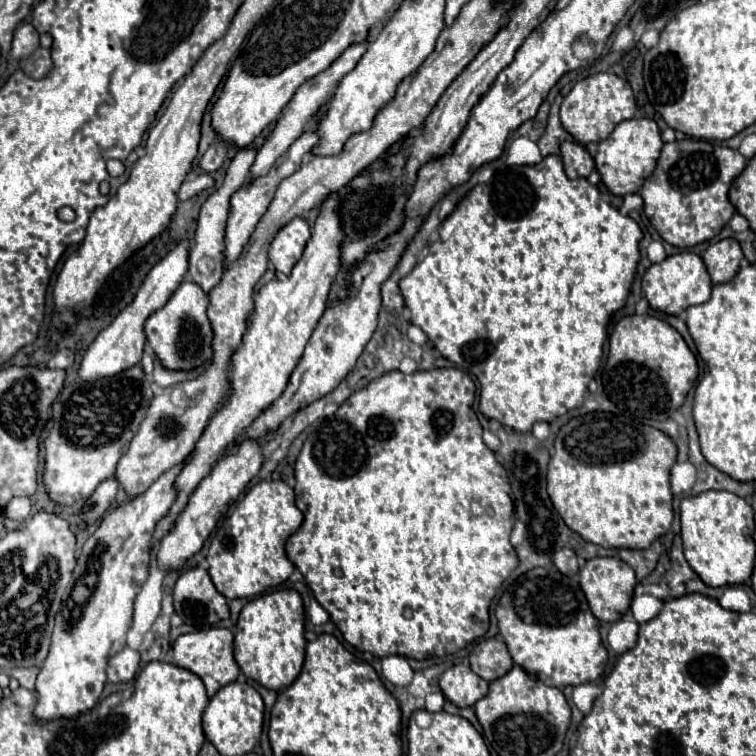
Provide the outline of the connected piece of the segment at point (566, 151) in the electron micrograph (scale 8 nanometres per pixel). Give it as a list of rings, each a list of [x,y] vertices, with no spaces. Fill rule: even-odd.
[[[577,142],[561,144],[561,160],[569,178],[587,178],[595,168],[589,152],[583,148],[583,144]]]

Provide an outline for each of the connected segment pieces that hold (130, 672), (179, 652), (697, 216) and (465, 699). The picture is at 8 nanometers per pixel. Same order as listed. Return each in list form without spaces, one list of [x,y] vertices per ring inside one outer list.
[[[123,648],[115,656],[109,658],[107,664],[107,680],[109,682],[129,682],[135,678],[135,672],[139,668],[139,652],[133,648]]]
[[[209,628],[179,636],[173,642],[173,664],[197,674],[205,684],[207,696],[213,698],[219,688],[223,688],[239,676],[239,666],[233,658],[233,632],[227,628]]]
[[[685,138],[665,144],[653,174],[639,190],[649,222],[659,236],[675,248],[689,248],[711,240],[735,214],[727,192],[745,164],[747,160],[737,150],[707,140]]]
[[[457,664],[443,672],[443,676],[439,678],[439,686],[449,702],[459,708],[469,708],[487,694],[489,684],[479,678],[469,666]]]

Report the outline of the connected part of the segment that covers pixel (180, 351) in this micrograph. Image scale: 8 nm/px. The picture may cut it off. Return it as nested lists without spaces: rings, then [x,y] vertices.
[[[193,280],[181,282],[181,286],[173,292],[169,302],[159,308],[155,314],[149,316],[145,322],[145,334],[147,340],[155,352],[155,356],[161,360],[161,364],[169,370],[191,370],[195,366],[205,366],[211,360],[211,324],[207,318],[207,304],[209,298],[201,290],[199,284]]]

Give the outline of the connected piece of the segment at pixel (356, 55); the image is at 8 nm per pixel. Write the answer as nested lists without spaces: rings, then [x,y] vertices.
[[[353,44],[353,48],[347,48],[325,72],[319,72],[317,76],[309,78],[309,80],[295,92],[293,100],[285,106],[281,118],[277,120],[277,126],[275,126],[271,138],[269,138],[269,140],[263,144],[263,148],[259,150],[257,160],[255,160],[253,168],[251,168],[251,178],[257,178],[257,176],[263,176],[265,172],[269,172],[269,168],[275,164],[275,160],[297,140],[297,136],[301,136],[301,132],[305,130],[305,126],[309,124],[309,120],[313,118],[313,114],[331,98],[331,94],[335,92],[339,80],[355,68],[355,64],[357,64],[359,58],[365,54],[365,50],[367,50],[367,44]]]

